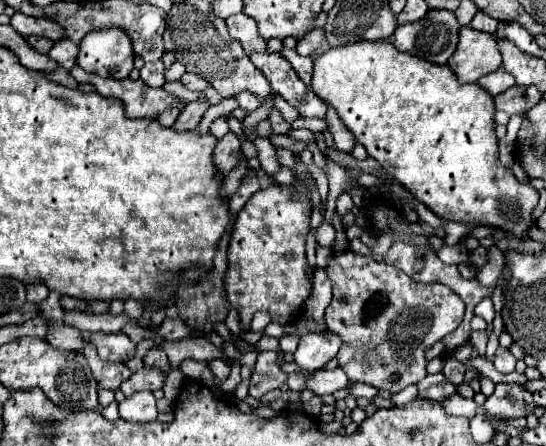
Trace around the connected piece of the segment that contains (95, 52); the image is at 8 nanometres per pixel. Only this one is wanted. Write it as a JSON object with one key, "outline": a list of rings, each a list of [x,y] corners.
{"outline":[[[120,28],[88,32],[88,36],[80,42],[76,64],[86,72],[104,78],[128,78],[134,68],[132,44]]]}

